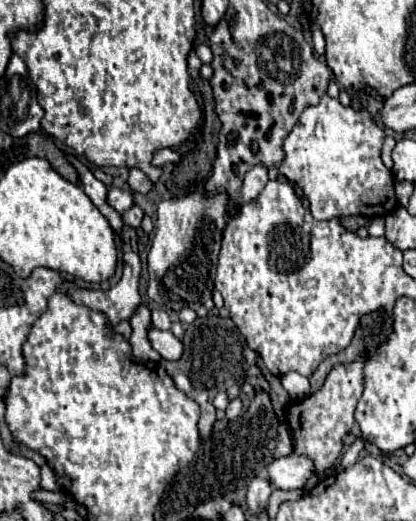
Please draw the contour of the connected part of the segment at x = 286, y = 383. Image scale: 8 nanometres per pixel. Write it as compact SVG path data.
M286 373L282 379L282 387L290 393L290 395L306 395L310 389L310 383L304 375L300 373Z

